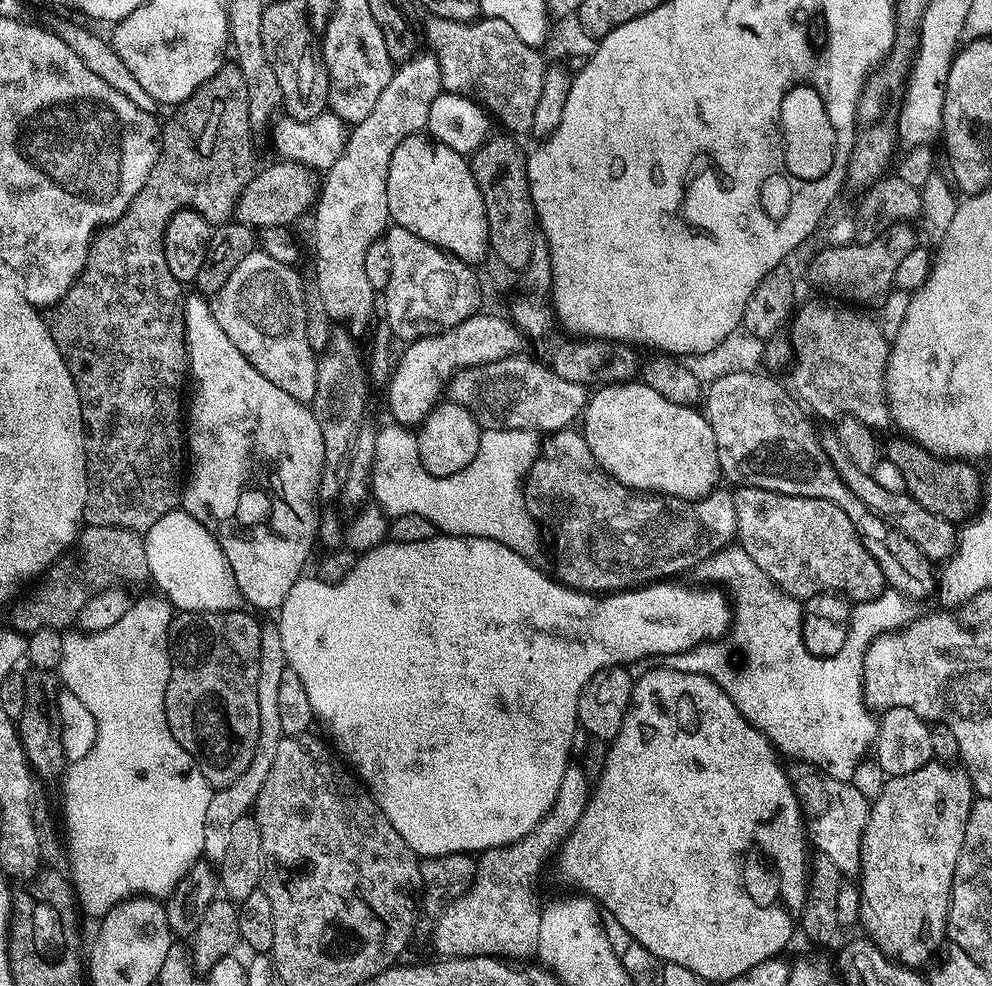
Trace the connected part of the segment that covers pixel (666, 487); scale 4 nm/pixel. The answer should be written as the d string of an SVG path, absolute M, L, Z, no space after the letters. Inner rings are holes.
M642 382L597 387L584 405L582 431L586 446L590 446L590 454L598 462L598 466L618 482L628 488L635 488L637 492L659 492L662 496L697 500L711 494L717 487L716 480L721 479L714 430L703 411L666 402L662 394L650 390L650 386Z

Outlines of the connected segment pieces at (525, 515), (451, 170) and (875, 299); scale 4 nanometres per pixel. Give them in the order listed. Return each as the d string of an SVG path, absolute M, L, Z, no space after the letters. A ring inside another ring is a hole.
M388 422L384 429L376 432L374 442L374 462L370 477L370 496L389 517L402 514L422 514L422 518L430 518L441 533L450 536L473 536L474 538L490 538L510 546L518 554L532 558L536 552L535 520L524 502L524 482L528 479L528 471L538 455L542 444L541 433L535 430L483 430L478 442L478 454L474 454L474 462L466 466L466 470L458 470L458 474L449 476L432 476L420 465L418 442L403 424Z
M427 134L408 136L398 142L398 150L394 150L394 158L390 158L386 178L386 202L388 215L395 227L410 230L410 234L430 242L436 248L443 248L466 265L477 266L484 259L489 259L486 206L482 202L478 182L474 182L471 163L462 154L450 150L450 146L438 143Z
M908 222L891 224L882 235L863 242L836 244L824 248L808 264L808 280L825 297L864 310L879 309L894 291L894 273L898 265L918 247L916 232Z

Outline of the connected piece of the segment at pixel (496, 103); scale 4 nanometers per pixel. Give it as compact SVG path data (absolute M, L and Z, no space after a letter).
M429 15L428 21L422 24L422 36L430 47L430 54L436 59L440 71L440 82L443 91L453 92L459 96L469 96L475 100L489 117L501 120L507 131L531 133L534 126L534 110L538 107L538 98L542 94L542 78L546 61L539 56L537 49L531 44L522 42L518 34L506 22L491 18L480 18L475 22L463 24L450 18Z

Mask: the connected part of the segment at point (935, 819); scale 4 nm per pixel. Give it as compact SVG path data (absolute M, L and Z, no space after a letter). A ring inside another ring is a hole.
M933 762L914 770L914 774L893 776L883 782L880 793L876 800L874 796L868 809L860 847L859 923L868 931L867 939L888 959L905 966L927 965L937 951L935 948L946 940L954 866L958 866L962 834L974 799L972 780L963 767L952 769L947 763Z

